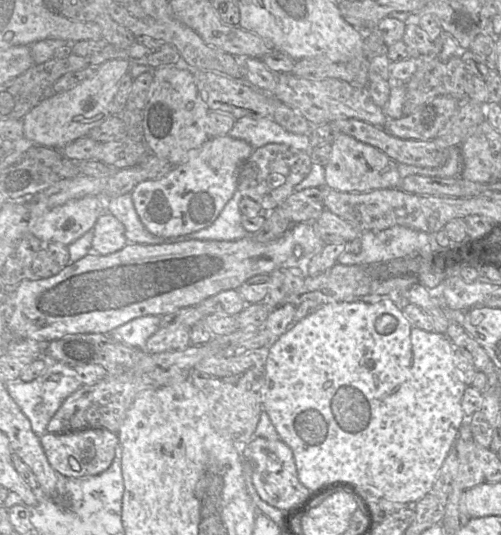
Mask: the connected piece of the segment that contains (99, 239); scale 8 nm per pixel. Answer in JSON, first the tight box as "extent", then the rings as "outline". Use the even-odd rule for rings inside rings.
{"extent":[92,212,128,255],"outline":[[[104,212],[93,227],[92,252],[99,255],[115,253],[128,244],[124,225],[111,213]]]}

